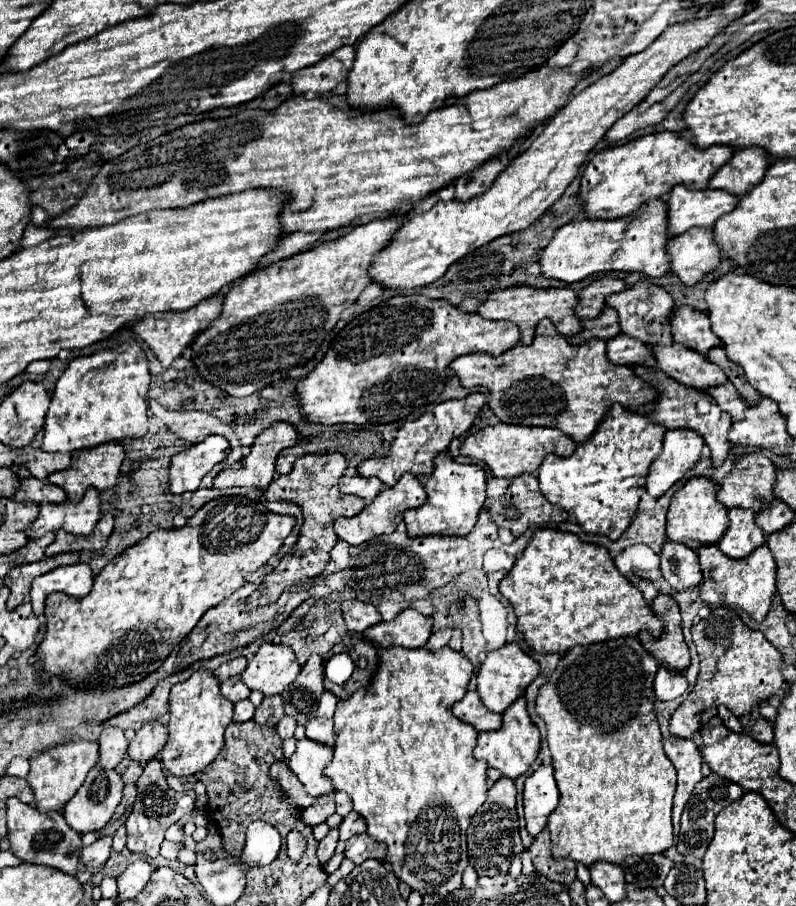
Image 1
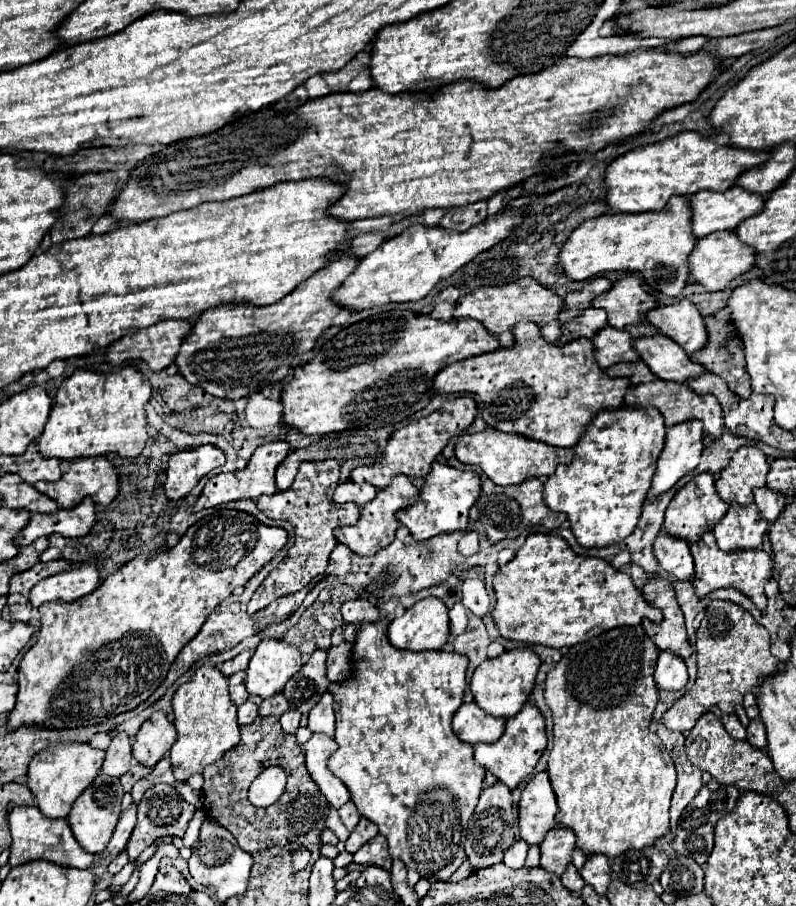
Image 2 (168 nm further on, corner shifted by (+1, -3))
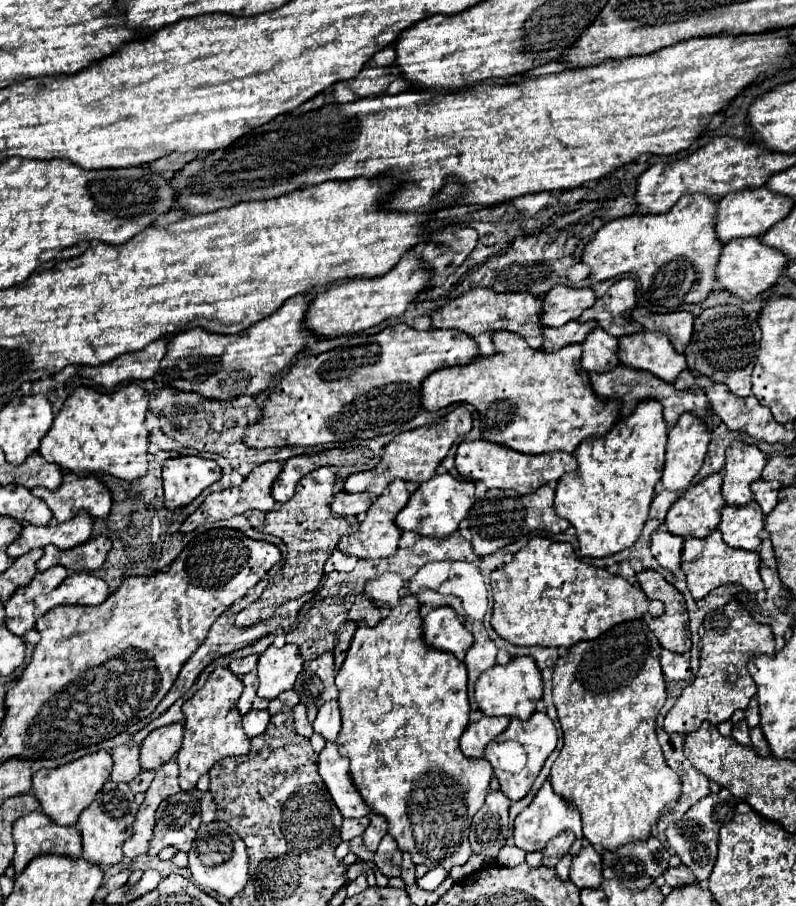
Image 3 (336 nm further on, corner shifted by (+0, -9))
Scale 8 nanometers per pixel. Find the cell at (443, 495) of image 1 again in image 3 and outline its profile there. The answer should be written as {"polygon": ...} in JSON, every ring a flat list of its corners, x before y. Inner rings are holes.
{"polygon":[[449,473,433,475,429,481,421,483,419,489,411,495,405,509,395,517,395,523,403,531,413,531,425,537,445,539,445,537,451,537,459,529,459,523,467,517,473,503,475,503,475,483,473,481,461,481]]}

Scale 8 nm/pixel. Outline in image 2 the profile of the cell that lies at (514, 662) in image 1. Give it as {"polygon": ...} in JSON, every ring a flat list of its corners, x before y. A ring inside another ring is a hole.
{"polygon":[[524,647,506,651,496,659,486,659,482,665,478,665,478,671,474,671,470,679,470,691,474,695,474,703,494,717,506,719,516,715,524,707,534,689,538,669,540,669,540,657,532,649]]}

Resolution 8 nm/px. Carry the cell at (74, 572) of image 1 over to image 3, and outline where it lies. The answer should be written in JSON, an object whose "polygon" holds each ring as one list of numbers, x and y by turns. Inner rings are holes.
{"polygon":[[89,571,69,575,51,593,43,593,35,599,39,611,49,611,59,605,101,605,109,597,107,583]]}

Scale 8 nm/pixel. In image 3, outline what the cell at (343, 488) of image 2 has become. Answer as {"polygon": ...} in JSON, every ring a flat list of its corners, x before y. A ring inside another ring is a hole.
{"polygon":[[339,493,333,503,331,509,333,513,347,517,347,515,361,515,365,513,373,503,373,497,369,493]]}

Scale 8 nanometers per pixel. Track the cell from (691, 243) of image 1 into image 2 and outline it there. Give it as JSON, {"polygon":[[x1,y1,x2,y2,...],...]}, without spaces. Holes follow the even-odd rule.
{"polygon":[[718,231,698,239,694,251,690,253,690,277,692,281,704,285,708,291,724,291,730,281,744,275,756,265,756,251,738,239,734,231]]}

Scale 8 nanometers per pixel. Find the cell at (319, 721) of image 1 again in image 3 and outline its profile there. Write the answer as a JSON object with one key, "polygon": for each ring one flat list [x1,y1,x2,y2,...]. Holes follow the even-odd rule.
{"polygon":[[327,701,319,707,317,719,313,723,313,731,319,733,327,741,335,741,337,733,341,729,341,715,339,715,339,705,337,701]]}

